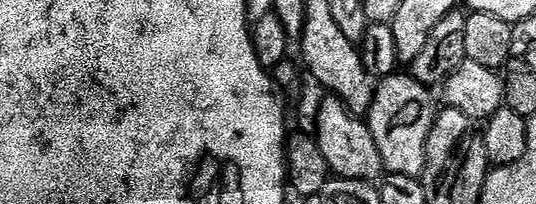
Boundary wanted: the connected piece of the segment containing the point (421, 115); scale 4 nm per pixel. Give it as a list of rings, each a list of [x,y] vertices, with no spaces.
[[[396,74],[382,77],[375,84],[375,97],[371,109],[367,111],[365,123],[373,134],[373,142],[377,142],[377,150],[381,154],[384,169],[392,176],[422,177],[425,166],[425,146],[429,142],[429,130],[433,130],[433,122],[437,115],[435,100],[431,97],[432,89],[426,84],[419,84],[409,74]]]

